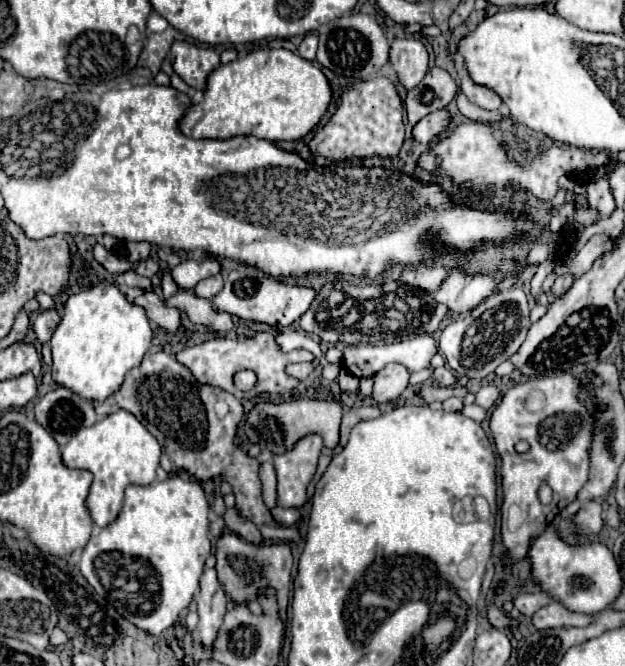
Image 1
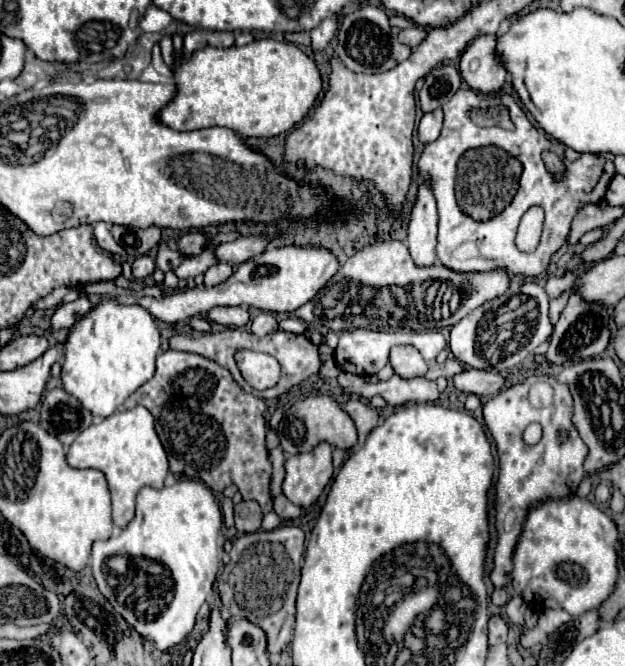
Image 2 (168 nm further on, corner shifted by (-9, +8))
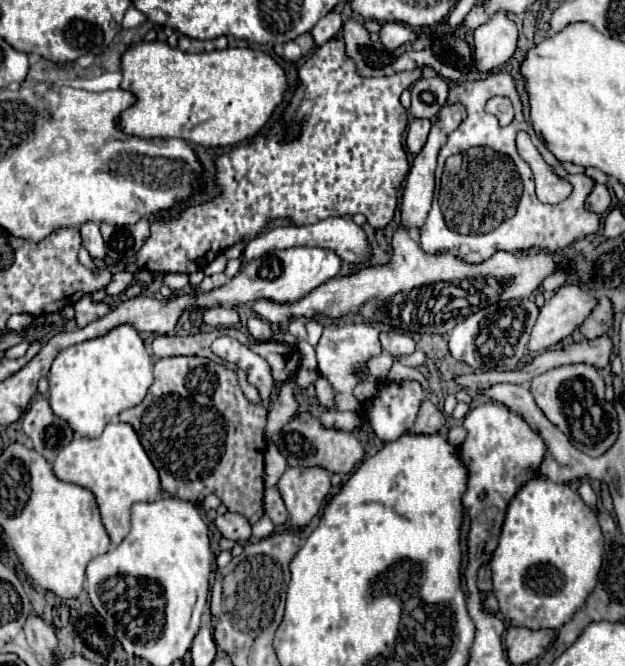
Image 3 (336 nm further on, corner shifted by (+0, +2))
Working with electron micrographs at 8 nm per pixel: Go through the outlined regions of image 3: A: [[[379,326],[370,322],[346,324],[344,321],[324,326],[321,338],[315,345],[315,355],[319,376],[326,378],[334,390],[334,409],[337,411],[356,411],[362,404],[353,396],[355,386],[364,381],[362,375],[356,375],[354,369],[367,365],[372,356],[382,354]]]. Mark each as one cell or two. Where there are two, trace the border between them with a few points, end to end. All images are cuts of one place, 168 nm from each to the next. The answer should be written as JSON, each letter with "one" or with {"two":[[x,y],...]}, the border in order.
{"A":"one"}

